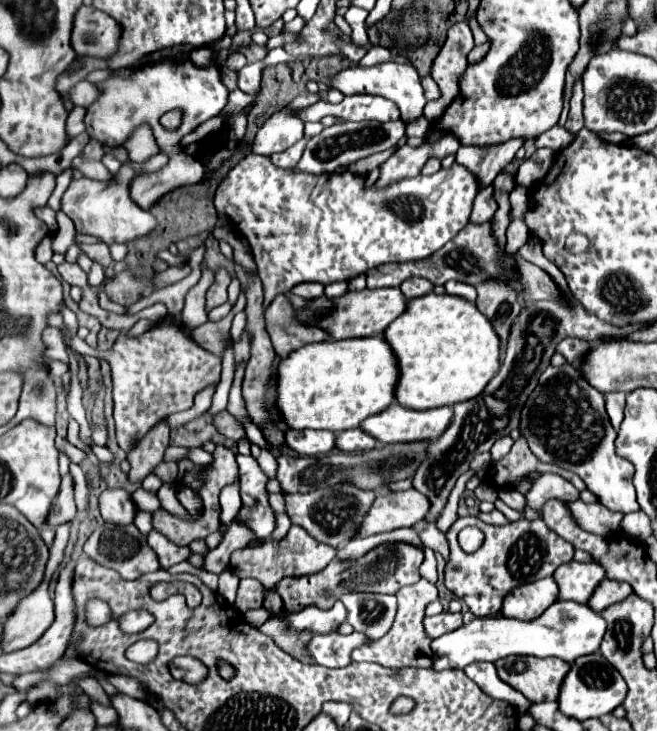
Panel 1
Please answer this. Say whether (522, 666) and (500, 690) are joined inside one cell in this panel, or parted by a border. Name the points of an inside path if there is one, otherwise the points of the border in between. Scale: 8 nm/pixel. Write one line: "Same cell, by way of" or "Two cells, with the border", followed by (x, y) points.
Two cells, with the border (495, 663), (500, 679), (520, 691), (531, 703)

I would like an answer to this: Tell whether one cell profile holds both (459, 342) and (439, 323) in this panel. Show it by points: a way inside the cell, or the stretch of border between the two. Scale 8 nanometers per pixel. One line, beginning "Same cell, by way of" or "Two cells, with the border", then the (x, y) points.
Same cell, by way of (457, 333)

